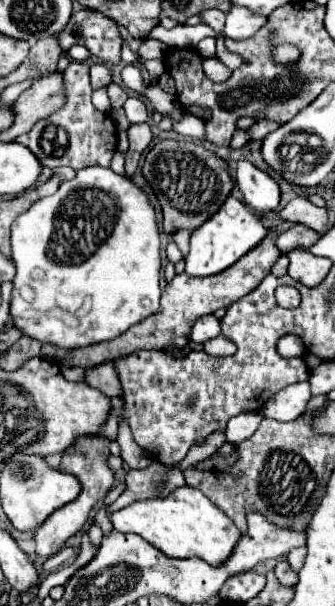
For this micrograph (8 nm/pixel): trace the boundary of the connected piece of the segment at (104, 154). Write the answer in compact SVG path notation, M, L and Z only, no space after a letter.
M79 61L69 63L69 67L65 69L65 91L67 91L67 105L61 107L55 115L41 119L29 133L17 137L17 143L23 143L25 147L29 147L31 153L45 167L61 167L61 165L69 165L73 169L83 169L91 165L109 167L115 155L117 133L115 133L115 125L111 117L105 113L99 113L91 103L93 89L89 85L87 63L79 63Z

